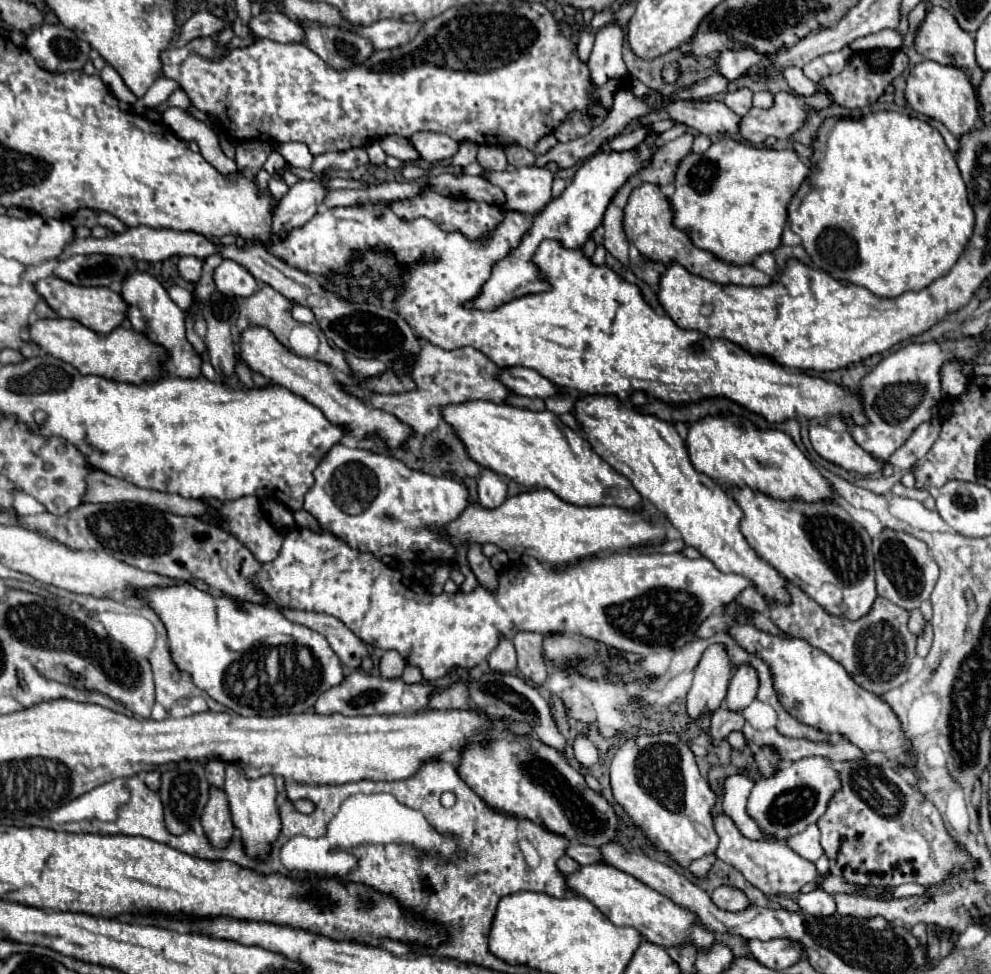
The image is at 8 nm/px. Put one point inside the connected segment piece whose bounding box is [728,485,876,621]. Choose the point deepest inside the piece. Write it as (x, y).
(818, 546)

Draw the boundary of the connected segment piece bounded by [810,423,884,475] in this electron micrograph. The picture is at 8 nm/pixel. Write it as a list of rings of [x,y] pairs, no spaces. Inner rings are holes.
[[[812,423],[810,425],[810,443],[822,459],[826,459],[846,471],[868,475],[868,473],[880,473],[884,467],[884,463],[870,457],[870,453],[866,453],[850,437],[848,431],[834,433],[820,423]]]

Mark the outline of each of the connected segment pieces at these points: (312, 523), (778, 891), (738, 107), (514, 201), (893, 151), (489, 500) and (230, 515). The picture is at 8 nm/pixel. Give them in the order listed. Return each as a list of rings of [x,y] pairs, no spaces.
[[[302,509],[302,511],[294,511],[292,515],[294,515],[294,521],[296,521],[298,527],[308,527],[308,529],[312,529],[312,531],[320,531],[318,521],[316,521],[310,513],[306,513],[304,509]]]
[[[724,813],[714,817],[714,825],[716,825],[716,833],[720,837],[716,857],[730,863],[732,867],[736,867],[762,893],[766,893],[766,895],[782,895],[782,893],[790,895],[790,893],[798,893],[800,887],[806,885],[806,883],[822,883],[824,881],[816,873],[814,863],[810,863],[804,857],[800,857],[798,853],[794,853],[786,843],[780,843],[780,841],[750,841],[738,831],[734,821],[730,817],[726,817]]]
[[[738,89],[738,91],[732,91],[732,93],[726,93],[726,101],[724,101],[736,115],[744,117],[750,107],[752,107],[752,91],[750,89]]]
[[[524,167],[512,173],[486,171],[482,177],[506,193],[508,209],[520,213],[538,213],[552,199],[550,189],[554,175],[542,167]]]
[[[872,111],[872,113],[868,113],[860,119],[828,117],[828,119],[822,121],[822,125],[816,133],[810,159],[812,159],[812,165],[810,165],[812,173],[808,175],[808,179],[800,185],[800,189],[792,197],[788,219],[790,219],[792,231],[802,239],[806,253],[812,257],[812,263],[818,269],[828,271],[836,279],[846,279],[854,285],[870,289],[870,293],[874,293],[878,297],[898,297],[904,291],[924,289],[934,279],[946,275],[952,269],[952,265],[956,263],[956,259],[962,255],[962,251],[964,251],[964,247],[966,247],[966,243],[972,235],[972,229],[974,229],[974,211],[968,203],[966,185],[962,181],[954,153],[946,147],[938,129],[930,127],[926,121],[920,121],[916,117],[908,117],[908,115],[896,113],[896,111]]]
[[[486,469],[478,477],[478,495],[482,507],[496,509],[502,501],[506,501],[506,483],[502,483],[494,471]]]
[[[250,495],[250,497],[240,497],[240,499],[234,499],[234,501],[218,501],[218,499],[202,499],[202,501],[212,507],[212,513],[208,513],[206,517],[200,517],[204,523],[216,525],[222,531],[230,533],[232,537],[236,537],[238,541],[242,541],[242,545],[246,545],[254,553],[256,561],[260,561],[260,563],[274,561],[274,557],[278,555],[278,549],[282,547],[284,533],[262,511],[258,497]]]

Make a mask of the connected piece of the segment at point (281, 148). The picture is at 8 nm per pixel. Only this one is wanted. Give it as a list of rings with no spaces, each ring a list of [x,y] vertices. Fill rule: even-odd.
[[[280,143],[276,149],[292,167],[298,167],[298,169],[310,169],[314,161],[310,149],[302,143]]]

